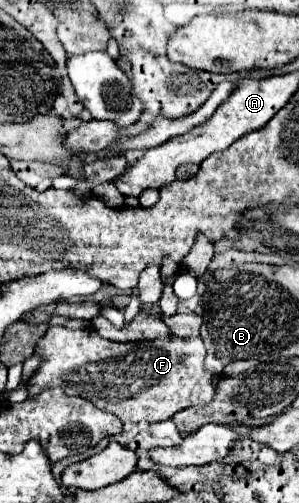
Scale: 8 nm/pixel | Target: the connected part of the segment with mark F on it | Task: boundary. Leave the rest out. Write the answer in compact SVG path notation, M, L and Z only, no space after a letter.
M53 325L37 341L35 353L41 357L41 365L29 379L29 385L25 387L29 393L29 399L39 395L43 389L63 387L67 395L89 399L99 409L115 413L123 423L127 421L133 421L133 423L165 421L173 417L173 413L177 411L183 411L191 405L207 405L213 399L213 381L217 377L205 371L205 365L203 365L205 345L201 339L197 341L169 339L169 341L143 341L143 343L113 343L109 339L99 337L95 329L91 327L73 331L61 325Z

